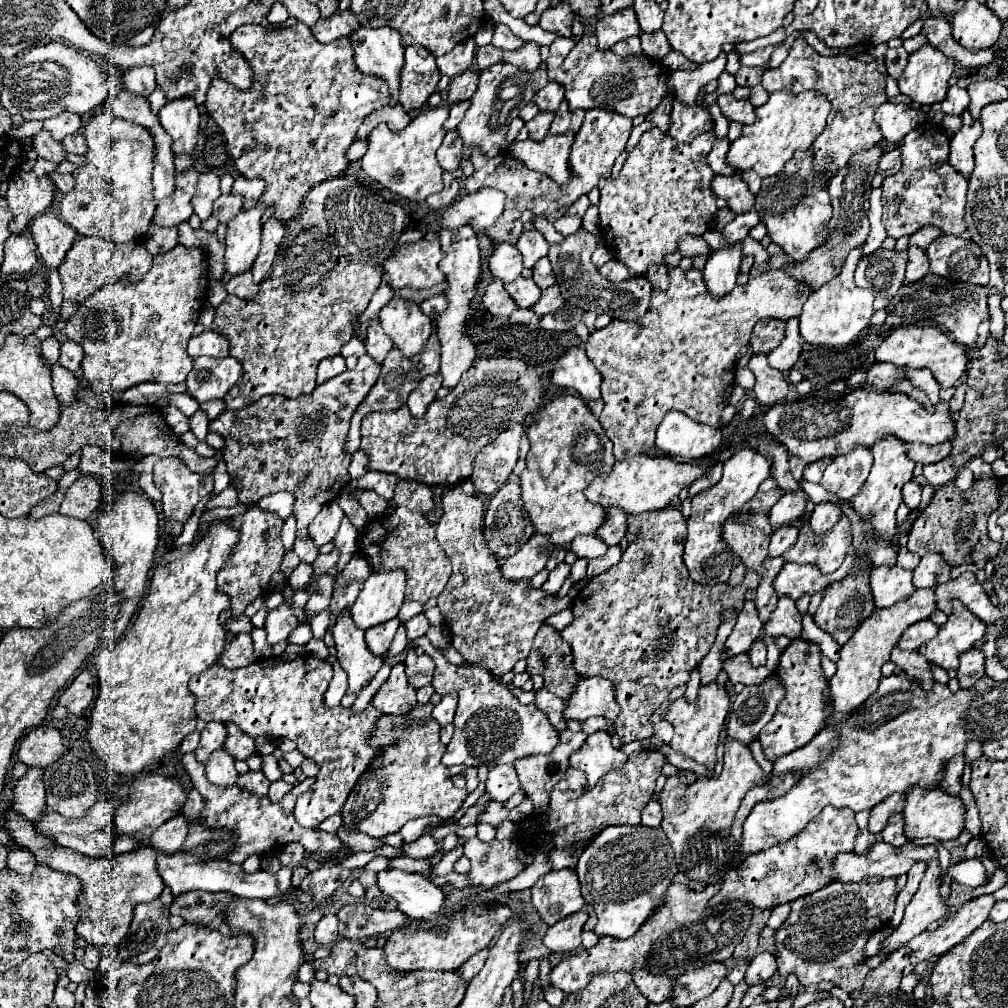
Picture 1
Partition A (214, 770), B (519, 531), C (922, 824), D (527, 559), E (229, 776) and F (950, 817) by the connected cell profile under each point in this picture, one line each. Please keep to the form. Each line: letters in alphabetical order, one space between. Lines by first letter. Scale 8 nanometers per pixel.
A E
B
C F
D

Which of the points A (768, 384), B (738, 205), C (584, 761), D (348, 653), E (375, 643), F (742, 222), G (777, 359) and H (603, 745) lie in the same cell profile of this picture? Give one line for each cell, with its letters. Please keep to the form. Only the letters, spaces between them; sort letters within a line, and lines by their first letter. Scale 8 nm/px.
A
B
C H
D
E
F
G

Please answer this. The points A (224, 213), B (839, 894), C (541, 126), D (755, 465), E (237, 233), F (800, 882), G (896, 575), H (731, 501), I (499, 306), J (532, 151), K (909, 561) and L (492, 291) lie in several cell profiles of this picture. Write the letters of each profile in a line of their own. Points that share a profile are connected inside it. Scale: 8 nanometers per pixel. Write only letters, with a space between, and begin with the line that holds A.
A
B
C
D H
E
F
G
I L
J
K

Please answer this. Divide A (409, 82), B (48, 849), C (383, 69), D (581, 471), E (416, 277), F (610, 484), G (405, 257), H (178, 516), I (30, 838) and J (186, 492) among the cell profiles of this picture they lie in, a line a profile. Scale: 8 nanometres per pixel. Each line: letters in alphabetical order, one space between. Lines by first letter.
A
B I
C
D
E G
F
H J

